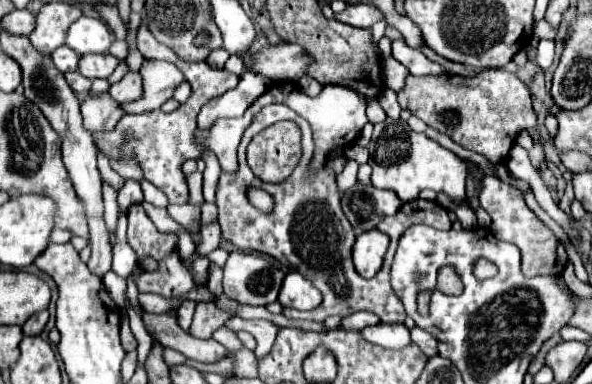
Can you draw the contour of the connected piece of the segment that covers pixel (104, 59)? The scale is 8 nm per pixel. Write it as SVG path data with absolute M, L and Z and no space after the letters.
M104 52L104 54L86 54L86 56L80 56L78 72L84 74L86 78L90 78L90 80L108 78L114 72L116 66L118 66L118 58L114 58L108 52Z

